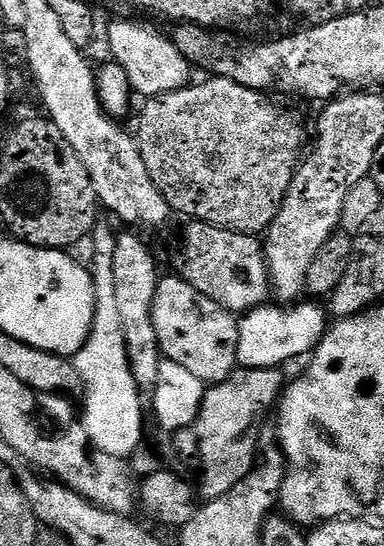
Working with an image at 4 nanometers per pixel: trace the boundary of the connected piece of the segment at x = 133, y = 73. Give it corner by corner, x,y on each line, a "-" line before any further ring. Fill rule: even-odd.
116,19
108,27
108,47
115,62
123,65
137,96
165,95
189,86
193,82
194,68
180,52
175,38
163,35
152,23
139,23
136,19

